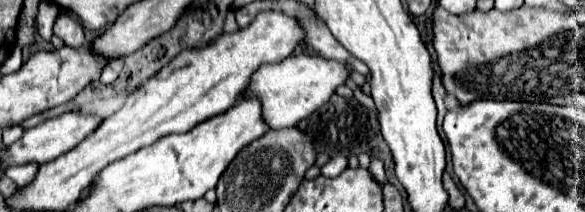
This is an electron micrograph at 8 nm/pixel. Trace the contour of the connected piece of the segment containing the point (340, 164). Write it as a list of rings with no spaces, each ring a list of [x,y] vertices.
[[[335,156],[331,158],[331,162],[327,162],[323,168],[321,168],[321,174],[327,178],[327,176],[339,176],[345,168],[347,168],[347,156]]]

